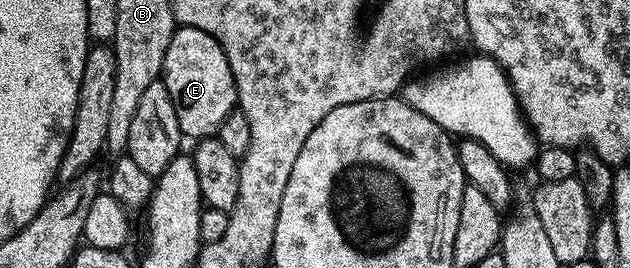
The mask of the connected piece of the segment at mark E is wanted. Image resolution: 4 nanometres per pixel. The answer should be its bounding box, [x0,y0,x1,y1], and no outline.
[160,26,238,140]

